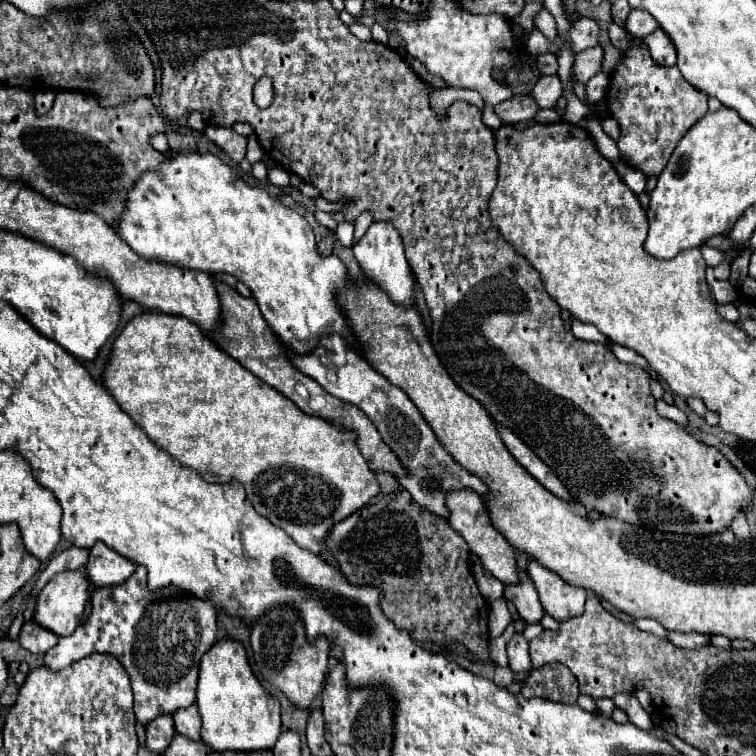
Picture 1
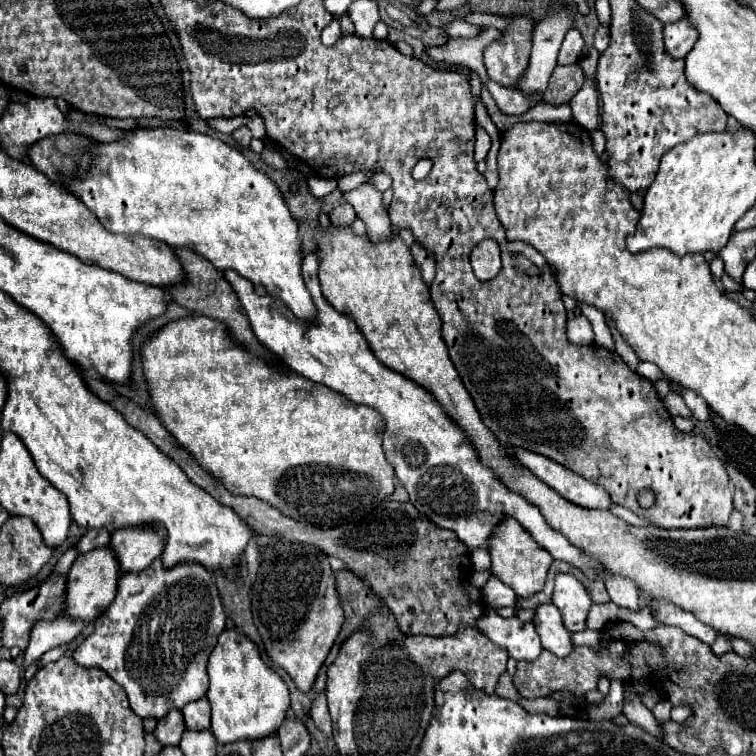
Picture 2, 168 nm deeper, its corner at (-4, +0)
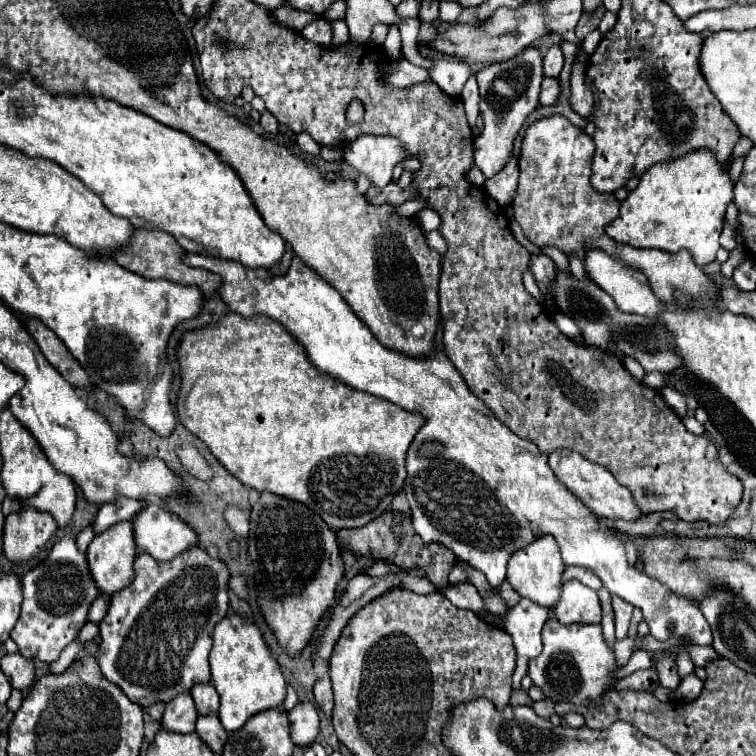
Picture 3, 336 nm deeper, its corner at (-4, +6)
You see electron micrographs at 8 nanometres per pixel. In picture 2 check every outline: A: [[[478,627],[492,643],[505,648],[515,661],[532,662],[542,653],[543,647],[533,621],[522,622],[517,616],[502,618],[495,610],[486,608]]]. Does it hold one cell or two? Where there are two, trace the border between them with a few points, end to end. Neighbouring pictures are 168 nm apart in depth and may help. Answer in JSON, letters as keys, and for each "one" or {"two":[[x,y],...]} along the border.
{"A":"one"}

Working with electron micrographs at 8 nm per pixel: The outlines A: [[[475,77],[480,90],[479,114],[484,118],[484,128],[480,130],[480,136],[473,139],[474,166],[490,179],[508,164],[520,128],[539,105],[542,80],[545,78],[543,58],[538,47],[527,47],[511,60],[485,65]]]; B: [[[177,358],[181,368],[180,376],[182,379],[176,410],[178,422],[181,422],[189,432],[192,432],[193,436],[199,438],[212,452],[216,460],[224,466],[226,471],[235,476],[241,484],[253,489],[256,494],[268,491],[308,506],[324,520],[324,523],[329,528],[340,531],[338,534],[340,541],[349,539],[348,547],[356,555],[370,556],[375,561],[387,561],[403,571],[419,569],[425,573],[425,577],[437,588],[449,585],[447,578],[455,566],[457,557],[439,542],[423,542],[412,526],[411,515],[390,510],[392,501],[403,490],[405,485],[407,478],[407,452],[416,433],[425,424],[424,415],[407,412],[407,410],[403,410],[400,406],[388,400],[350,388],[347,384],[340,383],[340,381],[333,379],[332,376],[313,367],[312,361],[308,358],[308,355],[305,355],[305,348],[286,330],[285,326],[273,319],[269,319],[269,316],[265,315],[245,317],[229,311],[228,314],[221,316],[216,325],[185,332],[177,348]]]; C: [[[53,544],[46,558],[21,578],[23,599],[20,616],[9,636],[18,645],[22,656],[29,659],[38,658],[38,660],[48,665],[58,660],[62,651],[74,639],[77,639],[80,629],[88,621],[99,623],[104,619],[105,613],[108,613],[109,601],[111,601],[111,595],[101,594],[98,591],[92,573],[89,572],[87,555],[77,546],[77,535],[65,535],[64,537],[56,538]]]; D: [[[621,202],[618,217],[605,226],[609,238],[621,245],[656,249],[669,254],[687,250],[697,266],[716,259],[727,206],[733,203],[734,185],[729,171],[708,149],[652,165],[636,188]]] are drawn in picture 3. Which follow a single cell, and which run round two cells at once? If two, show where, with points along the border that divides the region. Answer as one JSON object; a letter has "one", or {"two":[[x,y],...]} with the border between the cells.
{"A":"one","B":{"two":[[389,510],[384,511],[364,525],[339,530]]},"C":{"two":[[101,594],[90,604],[87,614],[89,620]]},"D":"one"}

